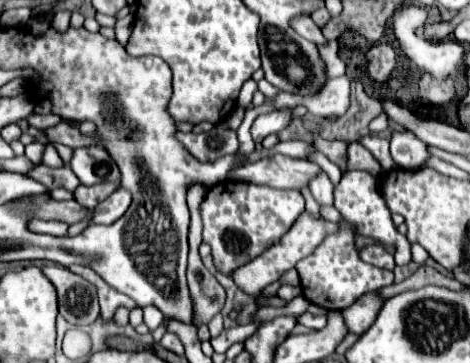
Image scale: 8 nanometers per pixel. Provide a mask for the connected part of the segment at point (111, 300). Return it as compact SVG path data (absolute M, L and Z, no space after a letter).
M69 266L69 270L71 270L71 272L77 272L79 276L83 276L85 280L89 280L89 282L97 288L99 304L101 304L101 316L103 316L105 320L113 318L113 314L115 314L115 310L117 310L119 306L125 306L125 308L129 308L129 310L137 306L129 296L113 290L109 284L105 284L105 280L103 280L101 276L97 276L97 272L89 270L87 266Z

